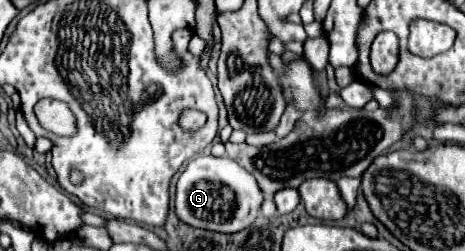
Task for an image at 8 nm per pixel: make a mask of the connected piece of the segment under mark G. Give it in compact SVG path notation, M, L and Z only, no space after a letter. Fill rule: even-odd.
M198 155L188 163L186 171L178 179L174 209L180 221L196 229L208 229L218 233L238 233L254 223L260 211L262 199L264 195L256 185L254 177L250 177L250 173L244 171L236 161L228 157Z

